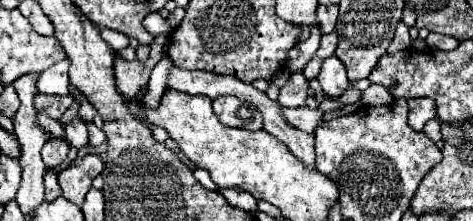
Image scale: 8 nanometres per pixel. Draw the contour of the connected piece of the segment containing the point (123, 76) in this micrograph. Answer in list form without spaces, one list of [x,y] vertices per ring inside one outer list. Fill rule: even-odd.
[[[159,35],[154,38],[150,45],[152,48],[149,57],[145,61],[123,61],[121,57],[115,57],[115,79],[119,91],[135,101],[139,93],[147,91],[147,81],[153,71],[153,67],[166,55],[167,44],[169,42],[167,35]]]

